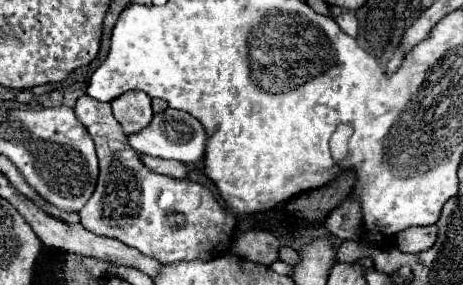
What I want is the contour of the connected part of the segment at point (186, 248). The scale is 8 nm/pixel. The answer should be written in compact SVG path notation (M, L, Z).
M84 94L78 98L74 112L92 136L100 160L96 192L78 212L80 224L86 230L120 240L162 264L212 260L228 252L236 228L236 216L222 208L206 186L188 178L174 180L150 172L140 160L140 154L128 144L128 136L112 116L112 106L108 102Z

